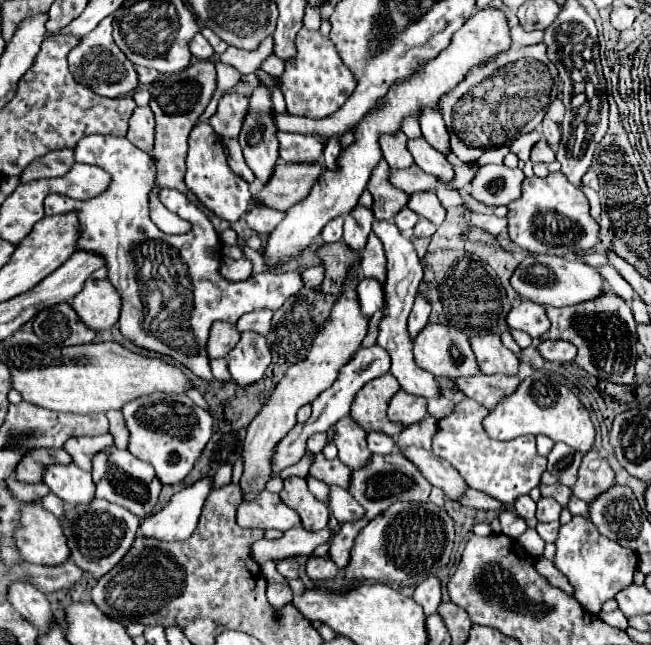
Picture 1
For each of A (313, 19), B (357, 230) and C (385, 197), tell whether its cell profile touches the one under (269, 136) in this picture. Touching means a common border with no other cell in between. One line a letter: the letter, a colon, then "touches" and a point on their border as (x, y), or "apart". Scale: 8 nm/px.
A: apart
B: apart
C: apart

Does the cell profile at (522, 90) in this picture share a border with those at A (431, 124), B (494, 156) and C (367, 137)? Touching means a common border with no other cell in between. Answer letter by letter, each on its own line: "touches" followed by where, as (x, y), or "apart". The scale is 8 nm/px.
A: touches (447, 130)
B: touches (490, 149)
C: touches (469, 74)

